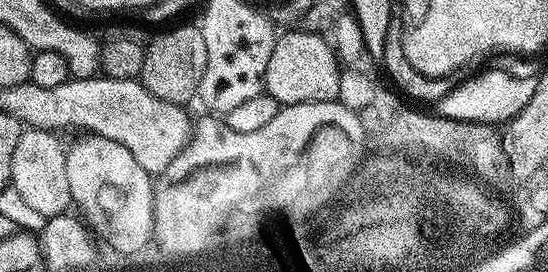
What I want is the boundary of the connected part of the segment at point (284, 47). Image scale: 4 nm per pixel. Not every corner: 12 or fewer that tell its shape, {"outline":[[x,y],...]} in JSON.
{"outline":[[316,31],[279,34],[265,94],[338,99],[340,60]]}

